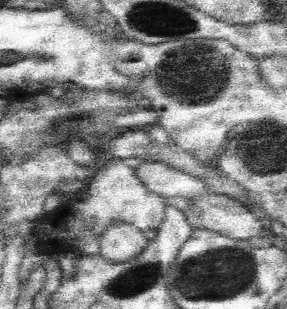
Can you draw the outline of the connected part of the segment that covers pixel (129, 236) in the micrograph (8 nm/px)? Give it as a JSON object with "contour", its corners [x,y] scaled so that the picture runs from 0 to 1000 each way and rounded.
{"contour":[[[390,725],[348,764],[348,828],[383,854],[439,854],[474,841],[516,790],[523,777],[502,764],[502,751],[460,725]]]}

